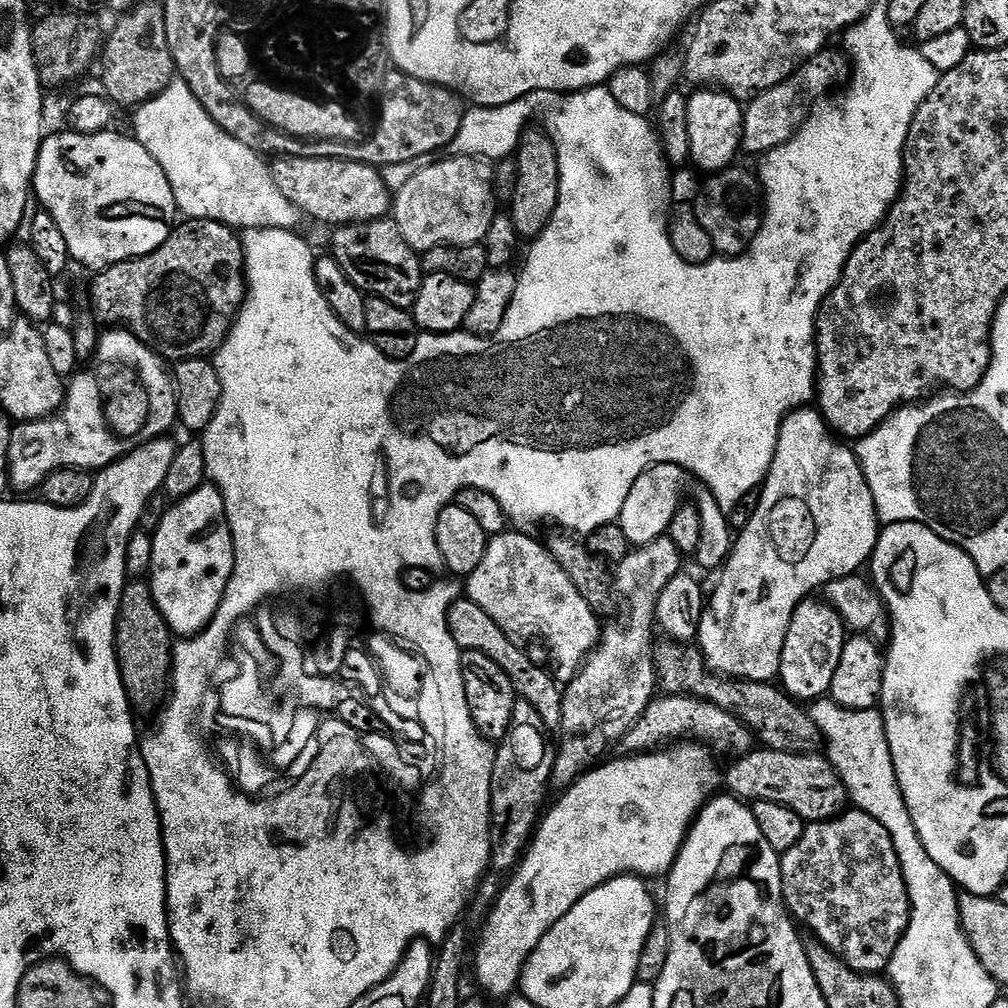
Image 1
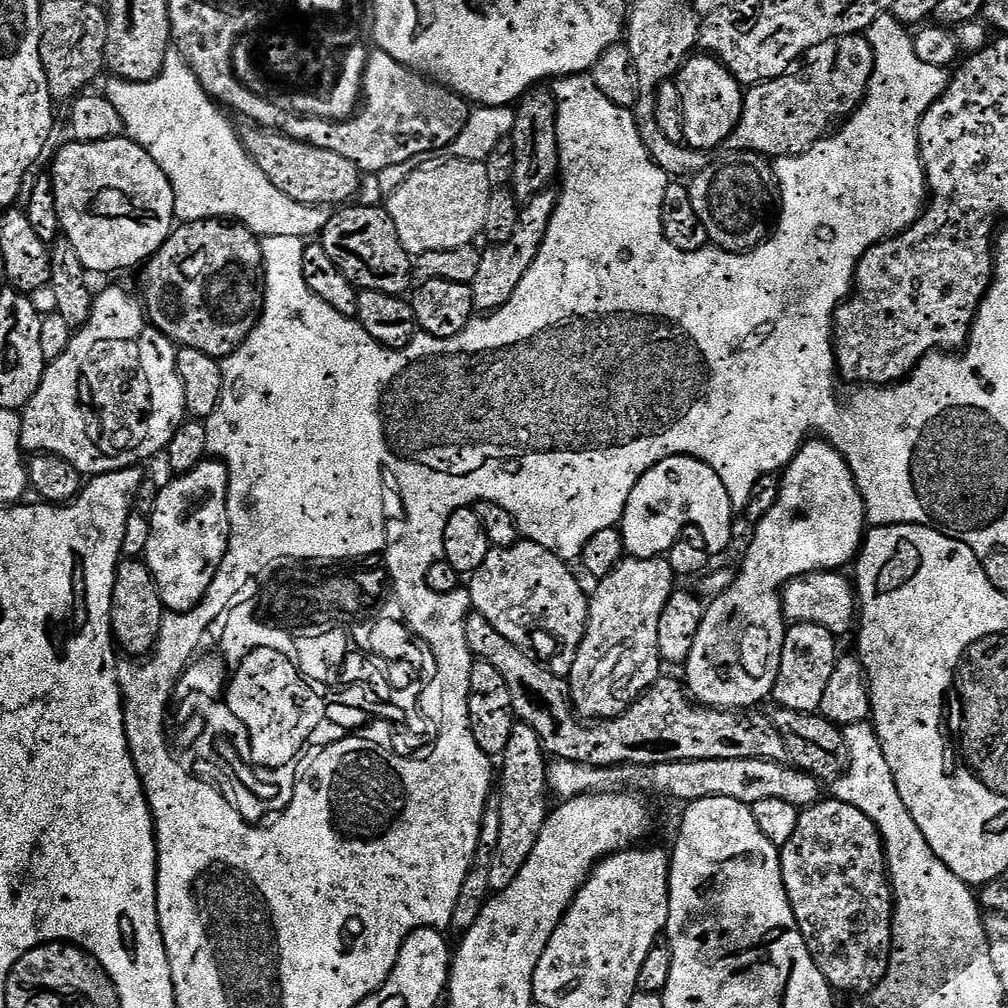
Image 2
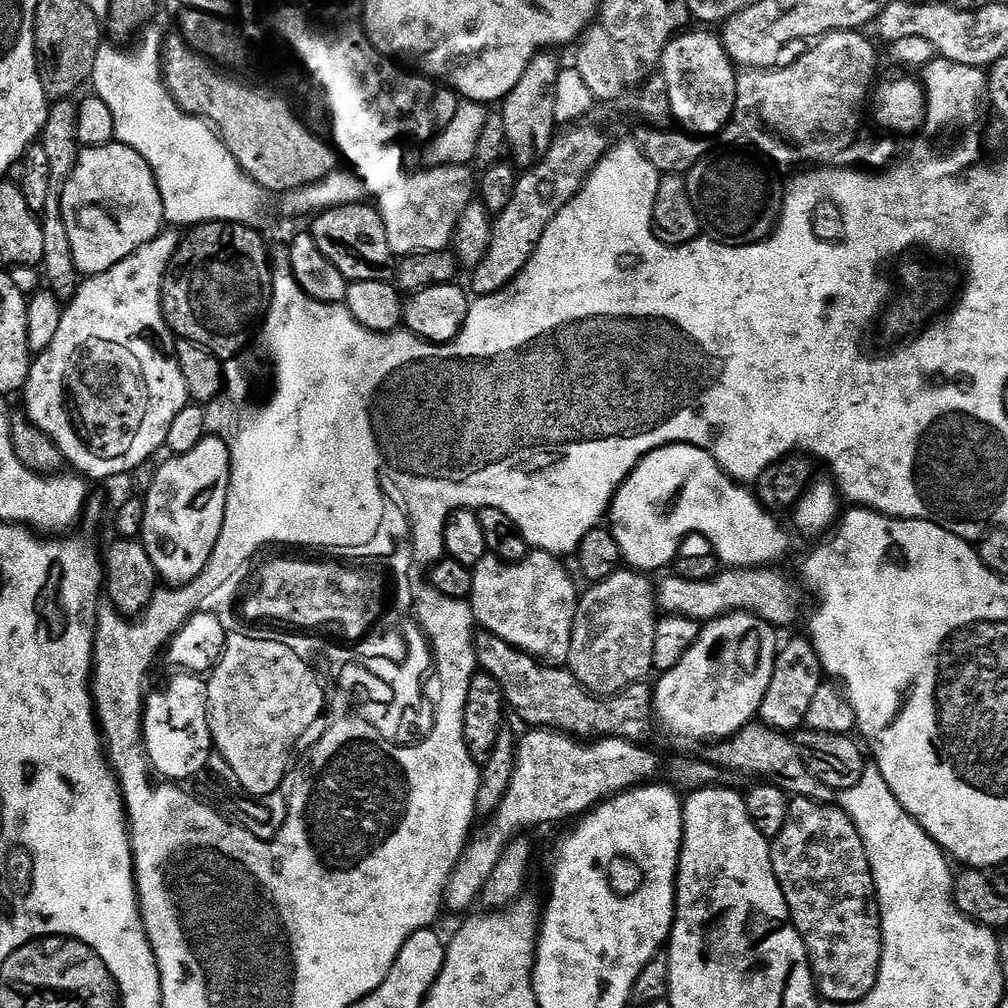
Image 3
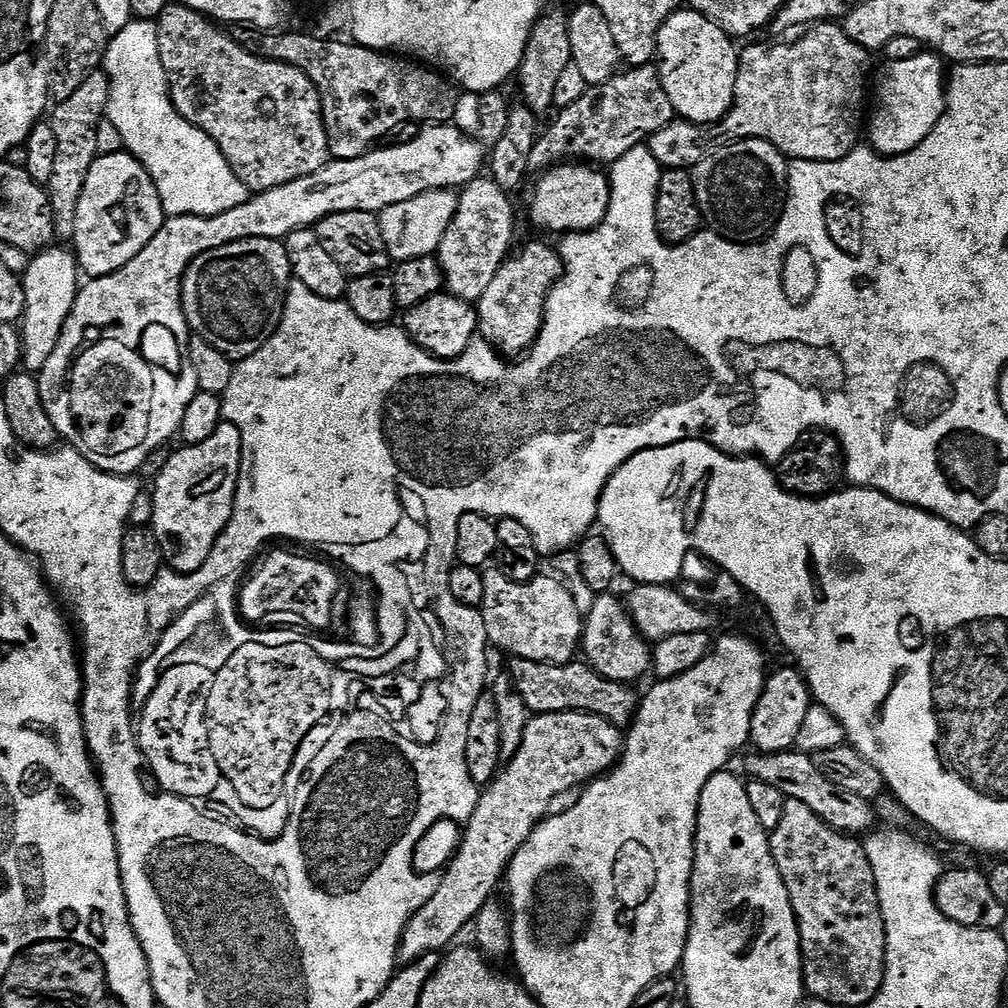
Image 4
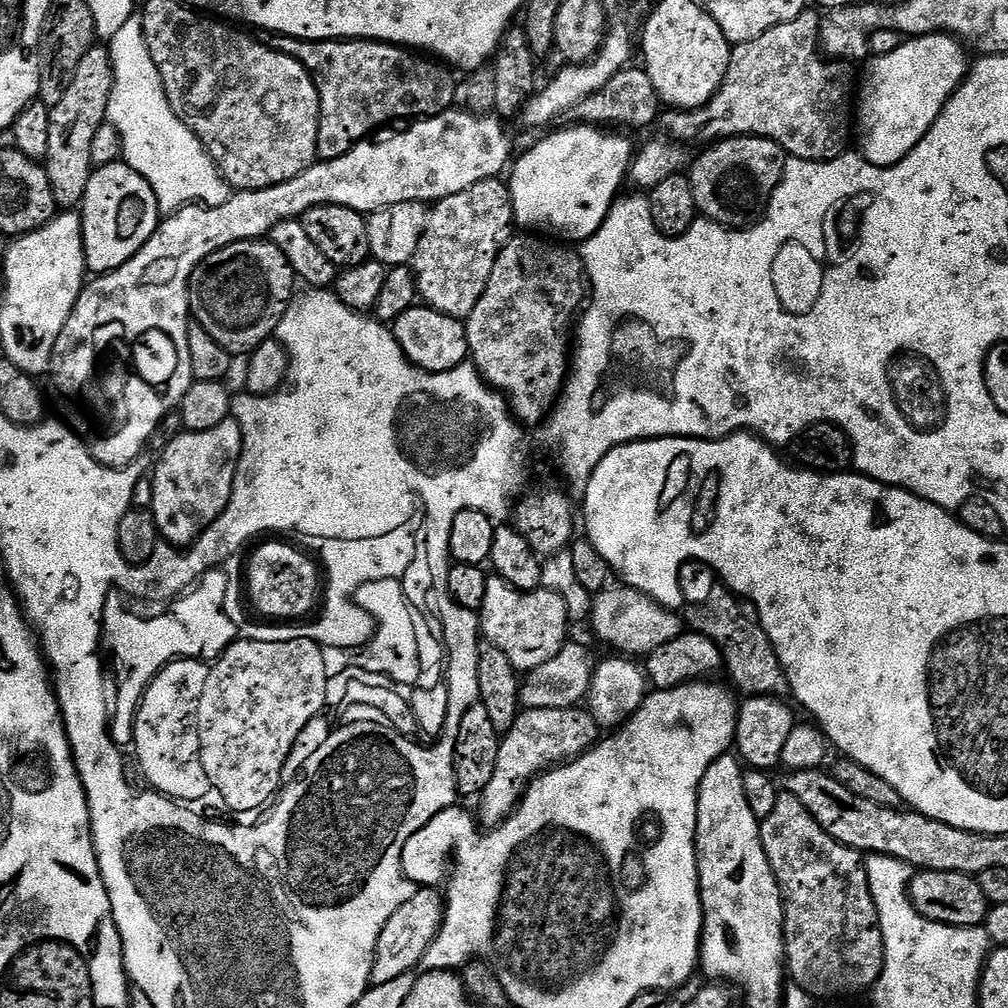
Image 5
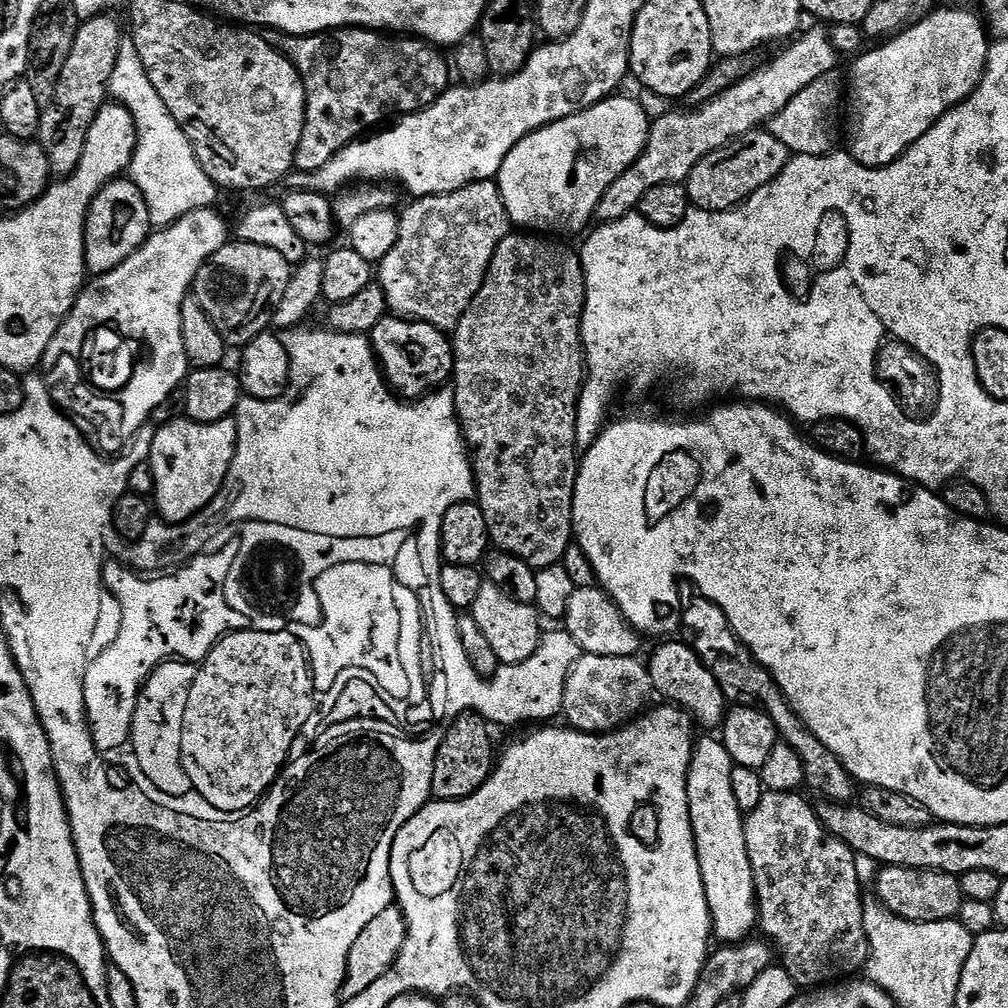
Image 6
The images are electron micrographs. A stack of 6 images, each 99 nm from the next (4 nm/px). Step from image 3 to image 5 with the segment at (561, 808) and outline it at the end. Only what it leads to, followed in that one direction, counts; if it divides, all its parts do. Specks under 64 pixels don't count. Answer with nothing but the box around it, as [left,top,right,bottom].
[372,707,602,984]

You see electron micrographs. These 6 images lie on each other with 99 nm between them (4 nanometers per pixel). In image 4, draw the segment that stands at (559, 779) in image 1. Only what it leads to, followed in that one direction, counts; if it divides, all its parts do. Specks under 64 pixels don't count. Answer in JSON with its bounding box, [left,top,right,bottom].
[582,595,653,682]

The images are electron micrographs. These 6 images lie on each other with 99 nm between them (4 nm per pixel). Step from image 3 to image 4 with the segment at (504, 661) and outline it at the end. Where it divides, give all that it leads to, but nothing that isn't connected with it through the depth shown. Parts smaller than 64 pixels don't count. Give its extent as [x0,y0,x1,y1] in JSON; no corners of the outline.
[510,660,638,730]

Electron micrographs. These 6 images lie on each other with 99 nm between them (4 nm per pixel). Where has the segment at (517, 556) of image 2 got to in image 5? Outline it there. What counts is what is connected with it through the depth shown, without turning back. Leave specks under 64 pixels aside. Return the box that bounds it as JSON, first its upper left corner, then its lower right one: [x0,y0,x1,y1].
[478,579,569,674]

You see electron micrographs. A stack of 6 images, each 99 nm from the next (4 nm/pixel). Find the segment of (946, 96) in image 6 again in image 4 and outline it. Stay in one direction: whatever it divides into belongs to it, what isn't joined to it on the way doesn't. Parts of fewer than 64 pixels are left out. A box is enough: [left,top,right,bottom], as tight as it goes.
[866,50,946,156]

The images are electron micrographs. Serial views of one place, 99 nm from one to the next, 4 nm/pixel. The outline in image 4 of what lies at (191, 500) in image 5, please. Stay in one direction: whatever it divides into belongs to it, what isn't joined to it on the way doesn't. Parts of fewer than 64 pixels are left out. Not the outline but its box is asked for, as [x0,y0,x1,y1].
[150,422,240,572]

